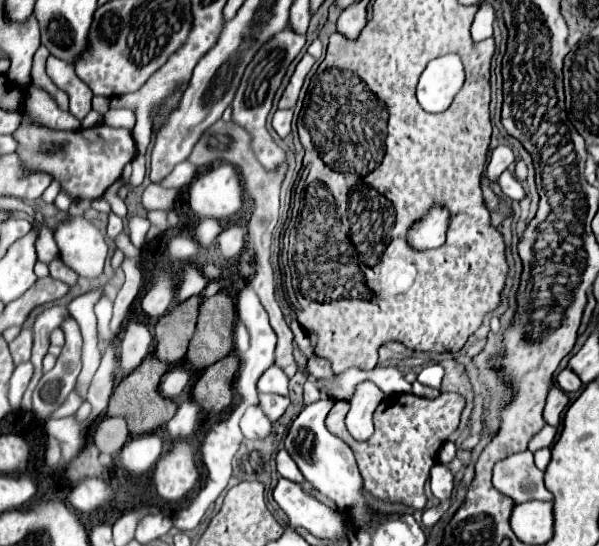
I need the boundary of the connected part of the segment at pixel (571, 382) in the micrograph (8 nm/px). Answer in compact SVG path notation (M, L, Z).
M563 369L563 371L557 375L557 385L559 385L563 391L567 391L567 393L581 389L579 377L577 377L573 371L569 371L569 369Z

